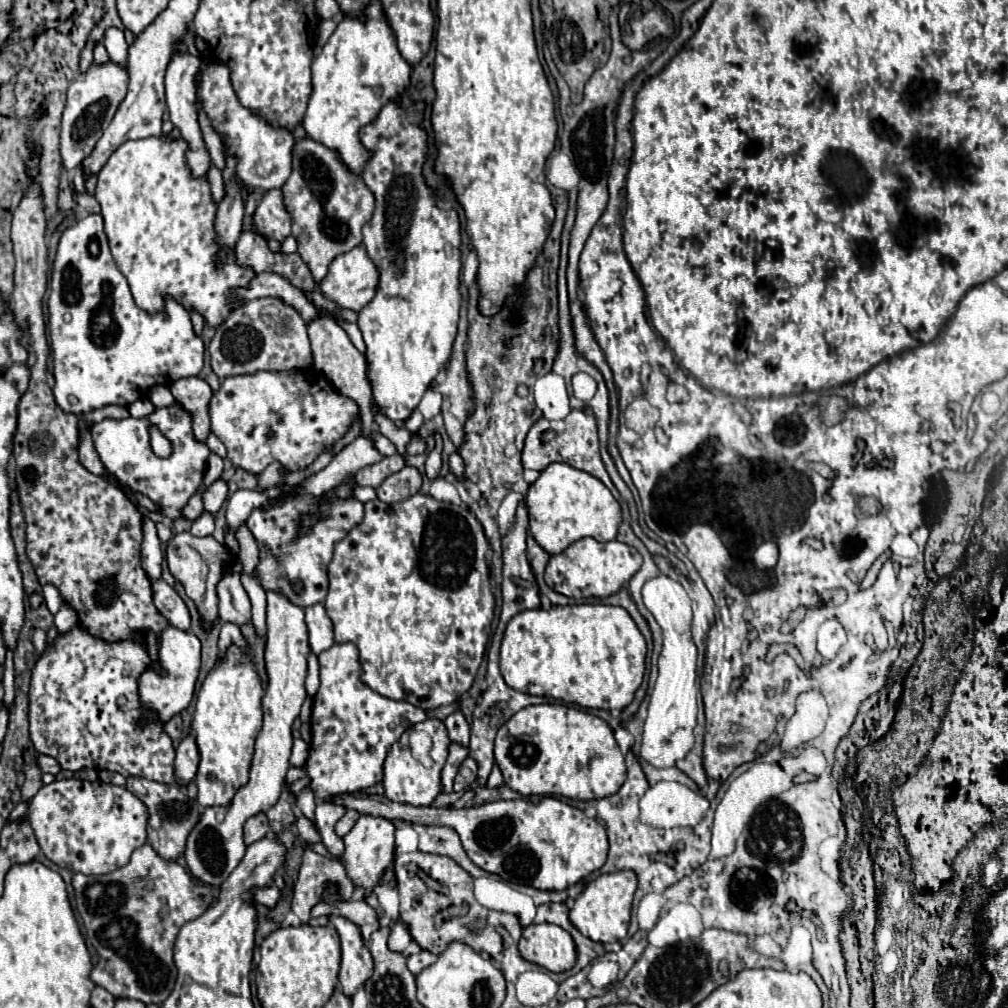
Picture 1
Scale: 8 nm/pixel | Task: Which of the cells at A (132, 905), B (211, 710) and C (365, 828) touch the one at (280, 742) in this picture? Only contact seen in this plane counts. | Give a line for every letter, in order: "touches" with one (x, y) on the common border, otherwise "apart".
A: touches (190, 874)
B: touches (252, 756)
C: apart

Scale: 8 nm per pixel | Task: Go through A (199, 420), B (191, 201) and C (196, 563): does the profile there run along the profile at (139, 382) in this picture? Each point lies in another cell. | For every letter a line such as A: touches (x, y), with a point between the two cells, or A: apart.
A: touches (182, 378)
B: touches (128, 281)
C: apart

